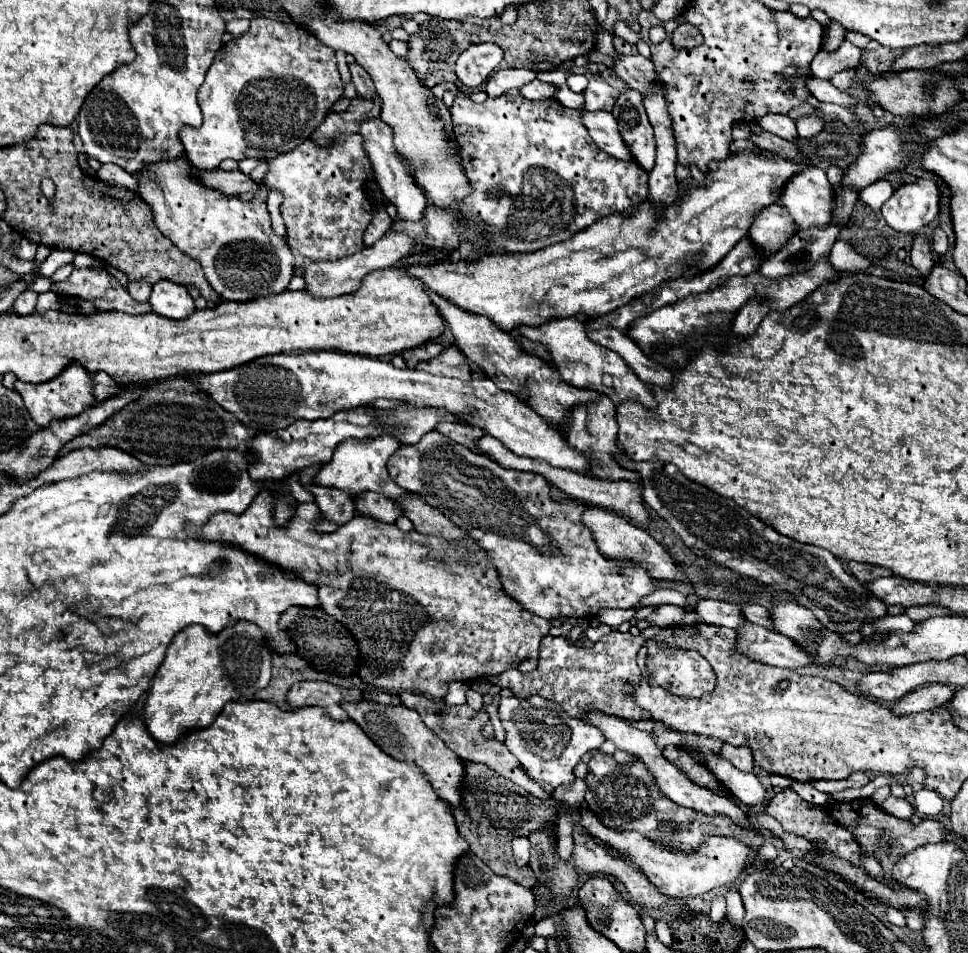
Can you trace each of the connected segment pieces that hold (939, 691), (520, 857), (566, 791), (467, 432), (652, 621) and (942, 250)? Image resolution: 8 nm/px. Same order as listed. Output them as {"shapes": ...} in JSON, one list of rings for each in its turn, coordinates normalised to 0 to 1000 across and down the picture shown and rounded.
{"shapes":[[[[961,718],[957,722],[948,722],[940,728],[936,728],[934,732],[930,732],[919,747],[924,751],[938,751],[944,747],[957,747],[957,745],[965,745],[973,739],[977,739],[983,732],[983,722],[977,718]]],[[[531,879],[529,881],[529,888],[531,888],[533,907],[535,909],[545,907],[545,900],[548,900],[548,884],[545,884],[545,879]]],[[[597,816],[589,825],[574,827],[570,835],[574,835],[574,842],[579,842],[579,846],[589,846],[593,852],[593,848],[599,848],[603,844],[603,831],[605,831],[605,818]]],[[[455,443],[450,451],[457,453],[459,458],[463,458],[465,462],[481,468],[483,472],[488,472],[488,474],[492,474],[492,476],[500,476],[500,474],[492,468],[492,462],[496,462],[496,460],[500,458],[500,453],[494,453],[494,449],[481,449],[479,445],[473,445],[473,443],[469,443],[469,445],[465,445],[465,443]]],[[[688,634],[688,636],[680,636],[674,640],[674,644],[665,651],[661,651],[657,657],[661,661],[669,659],[669,657],[682,657],[682,659],[692,659],[692,657],[698,657],[705,648],[707,648],[709,640],[702,638],[702,636],[694,636],[694,634]]],[[[965,237],[965,243],[963,243],[963,260],[969,267],[977,267],[979,264],[979,252],[977,252],[977,246],[973,243],[971,237]]]]}

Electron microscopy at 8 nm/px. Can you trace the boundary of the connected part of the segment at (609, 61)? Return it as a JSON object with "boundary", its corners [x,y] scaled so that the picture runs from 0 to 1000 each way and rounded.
{"boundary":[[[611,55],[607,58],[608,65],[624,66],[628,71],[634,71],[634,76],[651,90],[657,92],[663,101],[667,97],[671,97],[676,92],[676,67],[671,61],[665,59],[640,59],[632,61],[632,59],[624,59],[619,55]]]}

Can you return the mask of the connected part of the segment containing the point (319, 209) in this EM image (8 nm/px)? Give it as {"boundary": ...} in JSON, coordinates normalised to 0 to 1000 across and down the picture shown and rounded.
{"boundary":[[[372,141],[345,143],[341,153],[329,153],[322,147],[314,147],[312,151],[308,151],[308,155],[277,170],[279,178],[275,183],[275,195],[279,199],[287,199],[293,204],[293,214],[289,220],[291,220],[293,237],[295,237],[295,254],[300,256],[304,264],[324,275],[326,273],[351,273],[376,260],[374,248],[376,248],[378,237],[384,231],[388,214],[378,195],[380,189],[386,187],[386,180],[376,159],[374,147],[376,145]]]}

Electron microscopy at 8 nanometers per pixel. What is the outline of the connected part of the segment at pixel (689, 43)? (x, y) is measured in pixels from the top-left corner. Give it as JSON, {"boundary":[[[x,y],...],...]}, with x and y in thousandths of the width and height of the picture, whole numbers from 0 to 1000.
{"boundary":[[[702,25],[696,34],[696,46],[700,50],[717,50],[726,44],[725,36],[715,25]]]}

